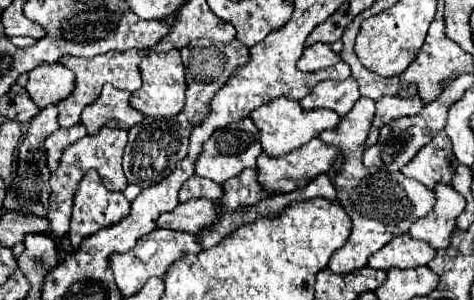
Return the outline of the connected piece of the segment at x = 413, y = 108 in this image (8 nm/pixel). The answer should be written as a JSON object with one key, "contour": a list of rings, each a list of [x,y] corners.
{"contour":[[[416,95],[414,99],[398,99],[398,97],[382,97],[376,101],[376,117],[372,121],[372,131],[368,137],[368,145],[374,145],[374,141],[378,139],[380,129],[404,115],[418,115],[422,109],[422,99],[420,95]]]}

